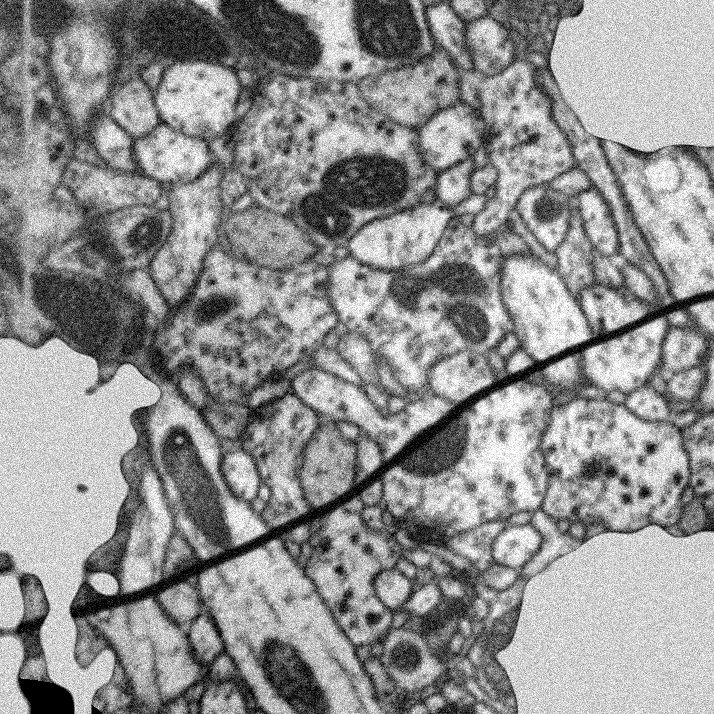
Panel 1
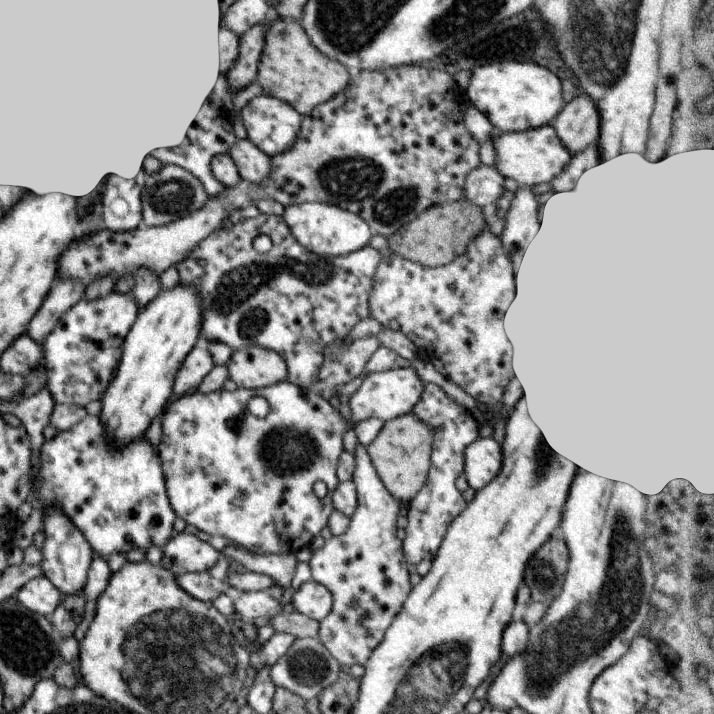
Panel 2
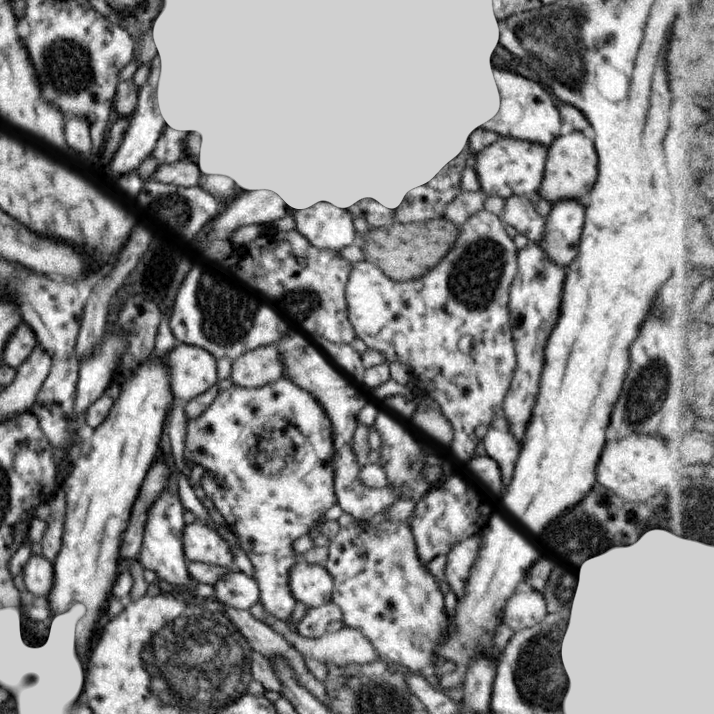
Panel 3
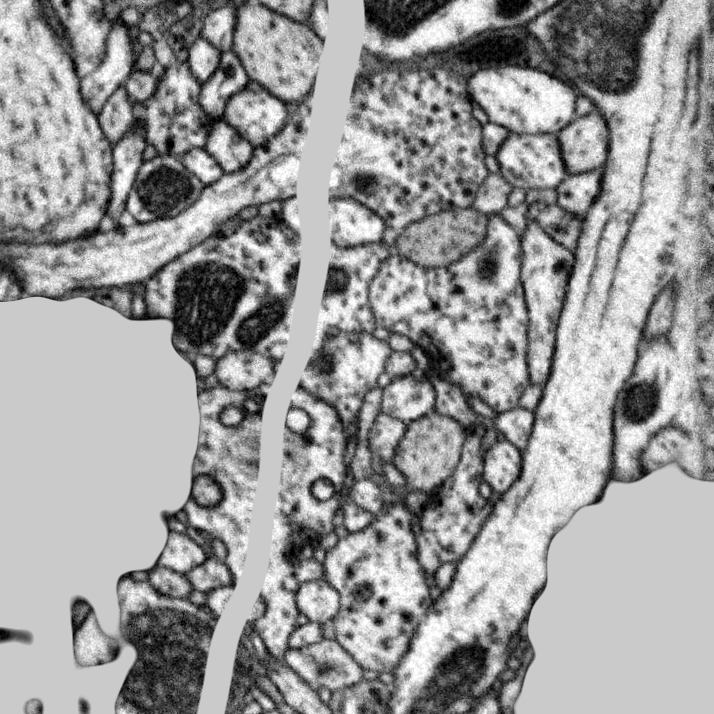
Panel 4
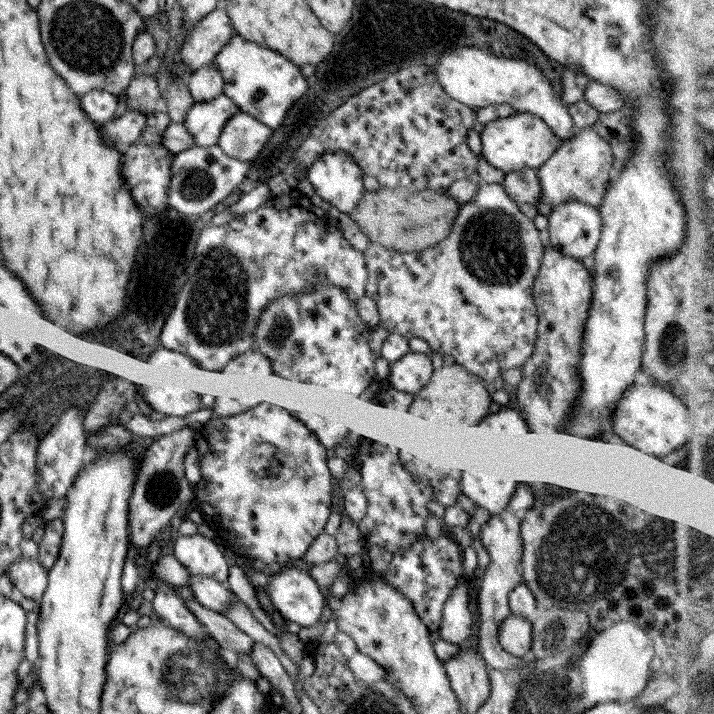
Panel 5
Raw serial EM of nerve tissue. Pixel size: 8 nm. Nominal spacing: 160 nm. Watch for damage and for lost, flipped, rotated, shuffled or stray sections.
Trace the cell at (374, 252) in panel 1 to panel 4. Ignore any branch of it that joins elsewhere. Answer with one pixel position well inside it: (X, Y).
(346, 222)

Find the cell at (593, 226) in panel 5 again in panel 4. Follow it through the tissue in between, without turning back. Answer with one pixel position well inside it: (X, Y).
(577, 194)

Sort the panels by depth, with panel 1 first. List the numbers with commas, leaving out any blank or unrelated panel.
1, 2, 4, 3, 5

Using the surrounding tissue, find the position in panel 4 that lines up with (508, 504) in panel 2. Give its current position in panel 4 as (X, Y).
(522, 506)

